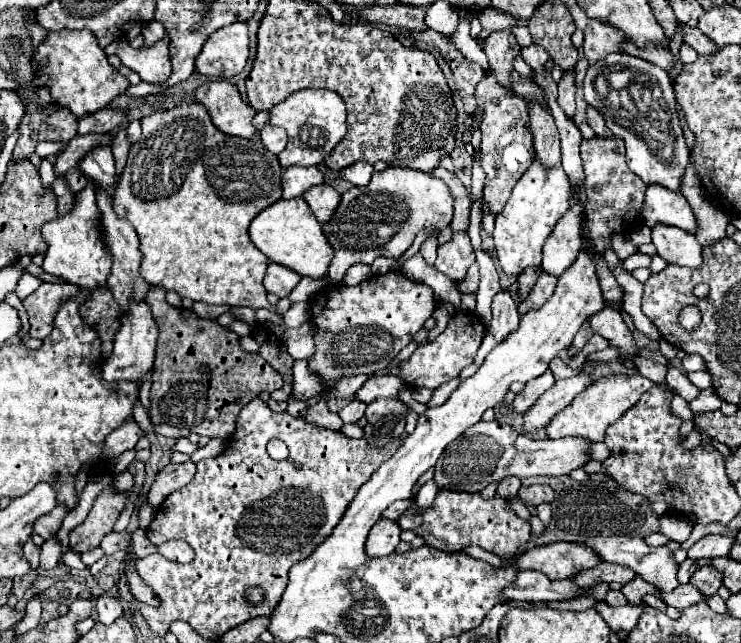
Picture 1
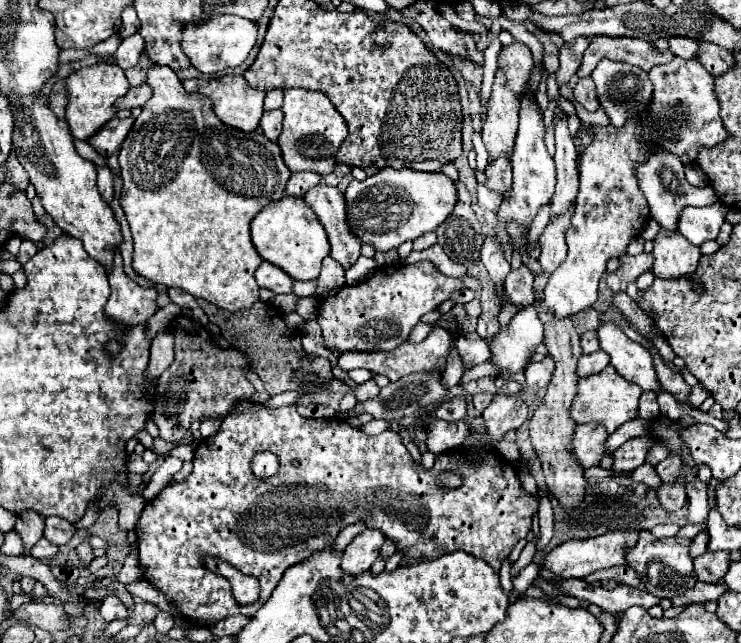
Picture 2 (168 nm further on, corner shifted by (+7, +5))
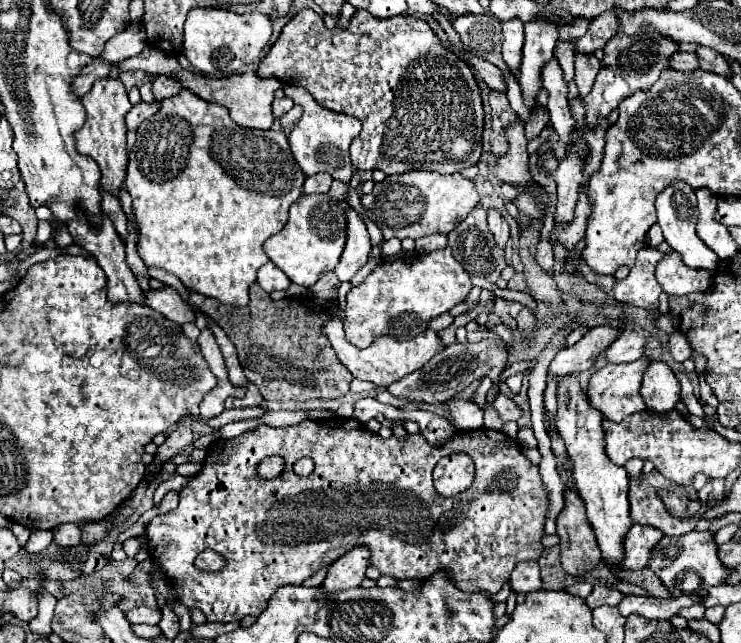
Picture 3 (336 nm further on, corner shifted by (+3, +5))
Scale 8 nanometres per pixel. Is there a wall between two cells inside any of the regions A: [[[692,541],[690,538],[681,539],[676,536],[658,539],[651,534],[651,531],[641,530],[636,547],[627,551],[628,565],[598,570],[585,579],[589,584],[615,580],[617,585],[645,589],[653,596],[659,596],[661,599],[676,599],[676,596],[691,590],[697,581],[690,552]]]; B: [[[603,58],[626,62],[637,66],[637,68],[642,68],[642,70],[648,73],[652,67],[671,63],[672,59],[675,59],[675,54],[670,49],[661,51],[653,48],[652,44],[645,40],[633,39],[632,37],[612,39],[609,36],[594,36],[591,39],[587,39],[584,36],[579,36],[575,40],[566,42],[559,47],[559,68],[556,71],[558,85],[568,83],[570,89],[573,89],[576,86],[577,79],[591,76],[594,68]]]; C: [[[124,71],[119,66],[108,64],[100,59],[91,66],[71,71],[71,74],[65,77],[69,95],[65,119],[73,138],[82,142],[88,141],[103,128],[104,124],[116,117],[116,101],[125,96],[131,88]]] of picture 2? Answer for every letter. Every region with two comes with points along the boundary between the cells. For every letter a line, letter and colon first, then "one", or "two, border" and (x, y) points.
A: two, border (628, 565), (639, 575), (645, 588)
B: two, border (589, 39), (579, 68), (568, 82)
C: one

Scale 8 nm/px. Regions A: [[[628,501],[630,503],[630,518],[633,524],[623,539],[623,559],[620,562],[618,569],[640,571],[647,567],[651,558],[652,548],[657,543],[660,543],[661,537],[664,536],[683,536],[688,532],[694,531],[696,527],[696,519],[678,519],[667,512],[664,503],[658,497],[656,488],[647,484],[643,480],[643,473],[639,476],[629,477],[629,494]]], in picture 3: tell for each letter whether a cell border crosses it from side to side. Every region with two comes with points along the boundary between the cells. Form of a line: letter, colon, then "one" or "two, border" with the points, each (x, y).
A: two, border (635, 523), (651, 525), (665, 535)

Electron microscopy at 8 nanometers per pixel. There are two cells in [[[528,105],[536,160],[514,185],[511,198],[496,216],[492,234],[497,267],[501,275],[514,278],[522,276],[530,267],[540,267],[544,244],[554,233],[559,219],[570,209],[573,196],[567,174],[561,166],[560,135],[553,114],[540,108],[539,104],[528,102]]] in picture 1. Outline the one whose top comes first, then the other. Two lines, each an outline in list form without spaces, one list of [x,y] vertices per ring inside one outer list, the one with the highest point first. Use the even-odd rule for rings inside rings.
[[[528,102],[530,129],[533,133],[536,160],[544,169],[558,168],[562,162],[560,135],[550,110]]]
[[[533,161],[531,168],[514,185],[511,198],[494,221],[492,238],[501,275],[519,278],[526,269],[540,267],[544,244],[551,233],[554,233],[559,219],[570,209],[571,196],[573,194],[568,177],[561,165],[558,168],[544,169],[540,161]]]

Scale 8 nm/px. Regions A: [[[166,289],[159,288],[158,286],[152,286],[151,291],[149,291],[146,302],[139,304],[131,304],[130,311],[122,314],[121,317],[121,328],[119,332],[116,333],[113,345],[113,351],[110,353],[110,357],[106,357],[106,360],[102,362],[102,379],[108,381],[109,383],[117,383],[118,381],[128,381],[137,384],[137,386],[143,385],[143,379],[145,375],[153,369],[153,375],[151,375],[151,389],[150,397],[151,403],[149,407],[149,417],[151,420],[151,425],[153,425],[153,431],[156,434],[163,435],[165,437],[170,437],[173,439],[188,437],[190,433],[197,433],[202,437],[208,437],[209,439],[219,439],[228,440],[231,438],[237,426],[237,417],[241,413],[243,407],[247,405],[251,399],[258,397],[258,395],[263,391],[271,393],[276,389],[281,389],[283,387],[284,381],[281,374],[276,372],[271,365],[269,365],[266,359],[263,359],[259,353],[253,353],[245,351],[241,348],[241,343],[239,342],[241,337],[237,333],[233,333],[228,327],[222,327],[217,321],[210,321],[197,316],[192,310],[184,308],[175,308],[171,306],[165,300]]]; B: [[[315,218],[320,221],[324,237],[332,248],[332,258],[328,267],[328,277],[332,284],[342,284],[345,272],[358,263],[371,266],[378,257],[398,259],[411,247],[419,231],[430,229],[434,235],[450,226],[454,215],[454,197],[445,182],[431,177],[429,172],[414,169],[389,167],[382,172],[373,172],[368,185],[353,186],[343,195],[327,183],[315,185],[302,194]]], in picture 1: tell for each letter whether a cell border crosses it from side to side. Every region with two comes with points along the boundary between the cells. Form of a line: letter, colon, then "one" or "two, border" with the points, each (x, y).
A: two, border (146, 301), (157, 327), (153, 368)
B: two, border (341, 195), (331, 216), (326, 221), (320, 223)

